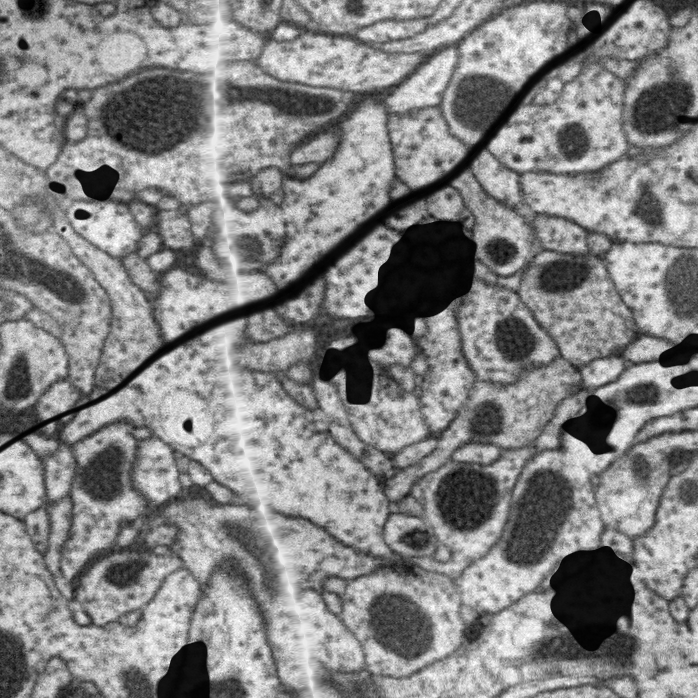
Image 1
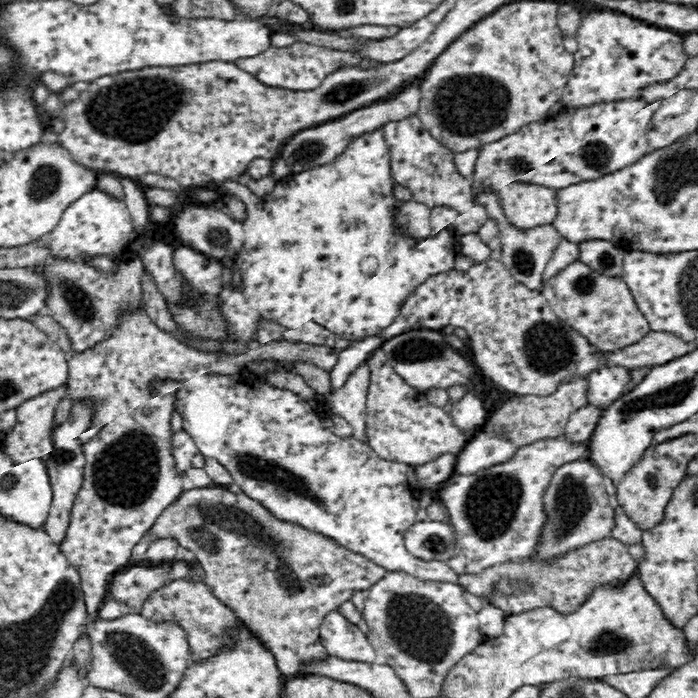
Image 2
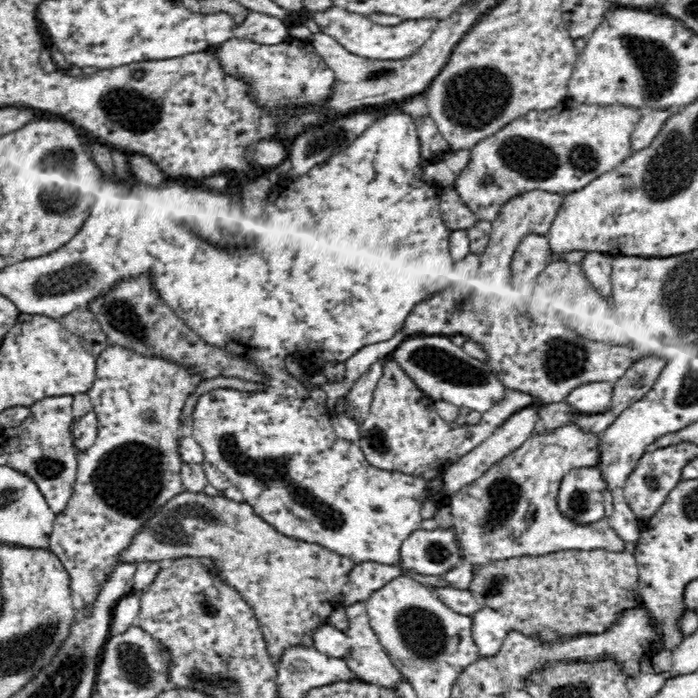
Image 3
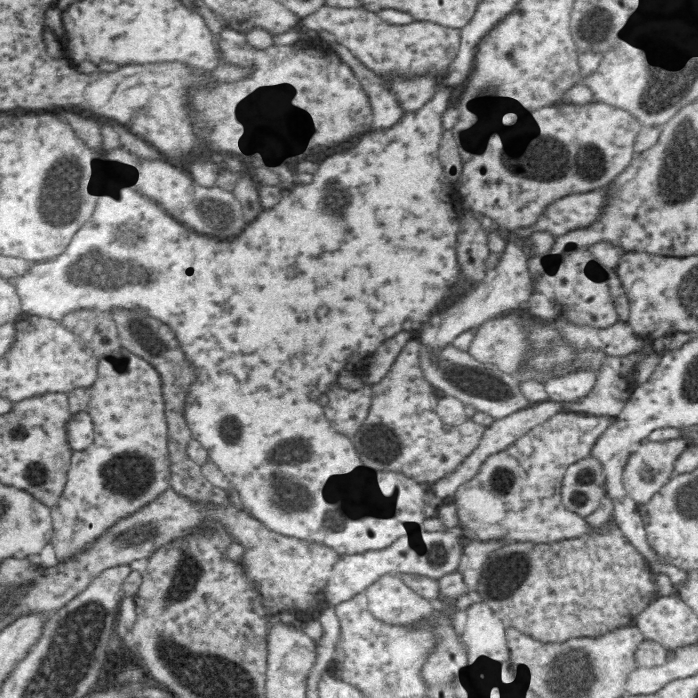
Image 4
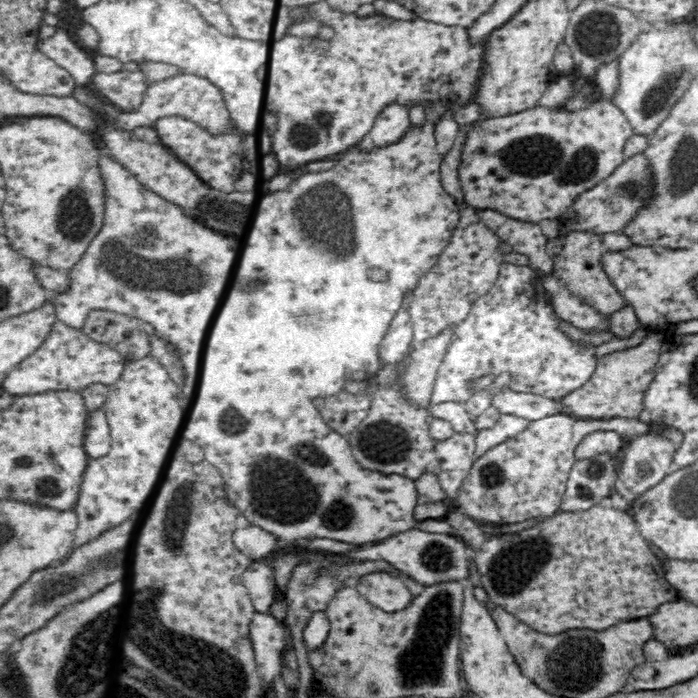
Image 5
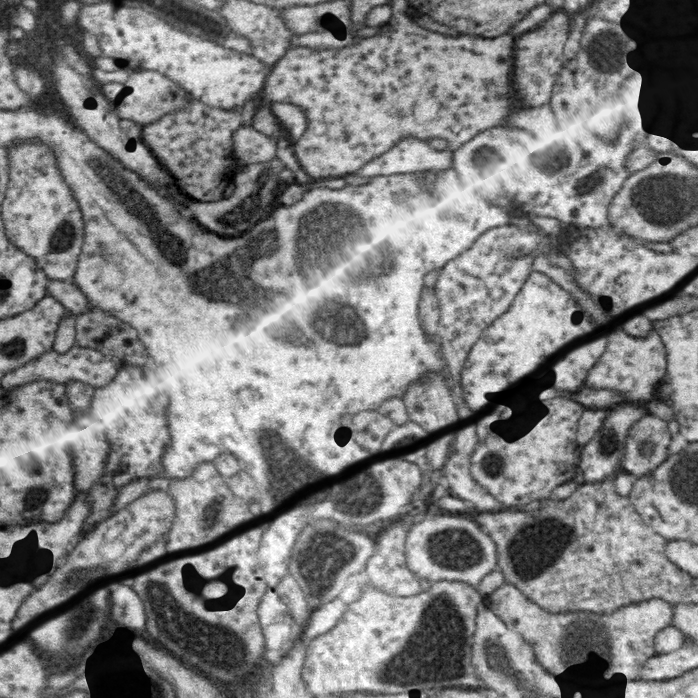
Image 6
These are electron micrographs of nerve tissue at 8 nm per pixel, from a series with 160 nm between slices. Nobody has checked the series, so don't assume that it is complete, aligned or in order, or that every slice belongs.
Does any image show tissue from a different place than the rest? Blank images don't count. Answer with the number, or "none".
none

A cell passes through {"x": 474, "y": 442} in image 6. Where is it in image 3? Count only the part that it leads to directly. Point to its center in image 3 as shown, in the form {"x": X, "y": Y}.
{"x": 402, "y": 434}

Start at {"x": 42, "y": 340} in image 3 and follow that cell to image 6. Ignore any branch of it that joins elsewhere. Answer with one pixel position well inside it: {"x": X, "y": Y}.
{"x": 79, "y": 364}

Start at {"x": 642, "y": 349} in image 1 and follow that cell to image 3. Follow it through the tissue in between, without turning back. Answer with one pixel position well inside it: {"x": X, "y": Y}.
{"x": 529, "y": 351}

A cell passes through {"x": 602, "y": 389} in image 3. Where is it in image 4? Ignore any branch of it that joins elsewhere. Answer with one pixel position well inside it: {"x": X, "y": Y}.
{"x": 576, "y": 388}

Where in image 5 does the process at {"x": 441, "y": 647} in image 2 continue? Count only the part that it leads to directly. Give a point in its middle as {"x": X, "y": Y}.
{"x": 384, "y": 591}

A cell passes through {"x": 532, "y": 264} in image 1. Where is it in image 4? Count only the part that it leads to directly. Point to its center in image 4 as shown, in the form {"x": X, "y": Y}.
{"x": 577, "y": 287}

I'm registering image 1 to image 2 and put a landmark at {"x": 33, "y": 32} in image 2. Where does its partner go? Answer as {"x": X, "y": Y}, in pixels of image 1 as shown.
{"x": 47, "y": 36}

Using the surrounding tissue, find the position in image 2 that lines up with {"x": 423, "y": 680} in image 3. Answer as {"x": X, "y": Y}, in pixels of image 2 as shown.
{"x": 427, "y": 672}

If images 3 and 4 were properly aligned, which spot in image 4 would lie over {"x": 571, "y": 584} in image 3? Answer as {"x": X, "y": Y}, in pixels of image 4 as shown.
{"x": 565, "y": 582}

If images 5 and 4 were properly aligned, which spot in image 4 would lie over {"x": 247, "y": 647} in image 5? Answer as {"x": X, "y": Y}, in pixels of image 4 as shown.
{"x": 261, "y": 650}

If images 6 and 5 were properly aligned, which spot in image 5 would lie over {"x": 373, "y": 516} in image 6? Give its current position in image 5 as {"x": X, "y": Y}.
{"x": 367, "y": 529}

